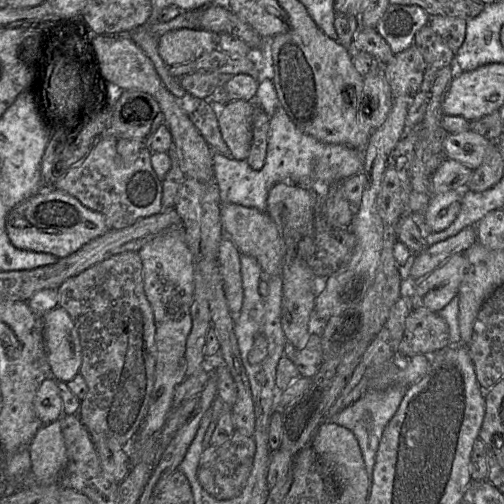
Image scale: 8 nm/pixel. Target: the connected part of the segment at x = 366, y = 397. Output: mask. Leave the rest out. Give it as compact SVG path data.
M394 385L384 391L368 390L360 399L349 407L334 414L329 420L346 427L355 435L365 464L368 476L367 502L370 499L373 483L373 472L376 463L376 454L383 432L389 421L397 412L408 386Z

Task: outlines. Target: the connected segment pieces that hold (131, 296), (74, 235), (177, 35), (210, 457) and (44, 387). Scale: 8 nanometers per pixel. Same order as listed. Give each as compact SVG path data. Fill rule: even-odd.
M138 252L114 255L67 279L58 288L58 306L72 318L82 347L79 374L84 377L88 391L81 401L78 416L89 434L104 434L128 446L147 414L157 362L154 314L144 291L143 266Z
M43 188L11 209L6 218L10 242L18 249L67 257L109 230L105 217L81 204L75 197Z
M203 29L168 31L158 41L158 53L168 66L188 63L217 48L218 35Z
M234 431L230 440L220 446L209 445L199 461L197 477L203 489L217 500L229 500L238 496L251 474L256 445L252 437Z
M53 377L45 379L39 386L33 403L35 413L44 425L60 419L63 415L63 400L57 380Z

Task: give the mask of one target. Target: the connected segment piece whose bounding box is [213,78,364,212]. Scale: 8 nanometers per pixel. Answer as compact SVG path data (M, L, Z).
M260 80L253 103L271 117L265 164L262 169L254 170L246 160L214 151L214 181L219 189L221 204L239 204L267 212L269 190L279 182L325 187L363 172L364 151L345 144L323 143L299 129L281 106L272 80Z

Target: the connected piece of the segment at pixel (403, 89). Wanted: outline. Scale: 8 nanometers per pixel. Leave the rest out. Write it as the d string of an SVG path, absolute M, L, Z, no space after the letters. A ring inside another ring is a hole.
M414 44L396 54L383 66L384 76L390 85L393 97L413 97L420 92L426 69L427 64Z

